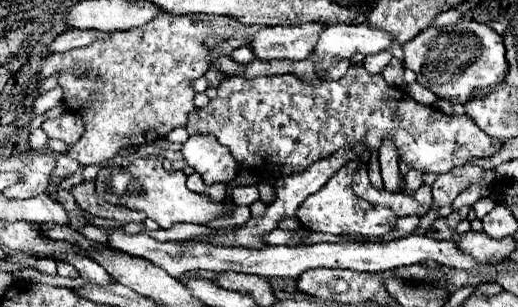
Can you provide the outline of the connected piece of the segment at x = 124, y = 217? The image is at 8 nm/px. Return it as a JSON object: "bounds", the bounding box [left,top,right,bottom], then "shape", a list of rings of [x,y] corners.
{"bounds":[72,181,146,223],"shape":[[[84,181],[76,187],[72,187],[72,195],[76,197],[82,211],[86,211],[94,217],[118,219],[120,223],[132,223],[132,221],[144,223],[146,221],[146,213],[142,213],[142,211],[132,211],[132,209],[126,209],[122,205],[112,205],[108,201],[102,201],[102,197],[98,197],[94,181]]]}

